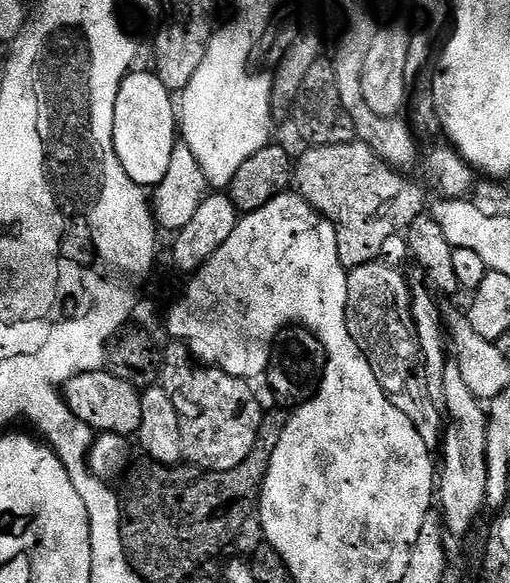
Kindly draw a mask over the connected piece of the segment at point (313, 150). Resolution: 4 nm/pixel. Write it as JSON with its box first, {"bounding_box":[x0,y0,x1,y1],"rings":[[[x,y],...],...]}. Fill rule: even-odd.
{"bounding_box":[293,140,423,268],"rings":[[[357,140],[335,146],[310,146],[293,163],[293,189],[332,227],[338,262],[344,268],[375,261],[382,245],[423,213],[421,192],[390,170],[393,169]]]}

